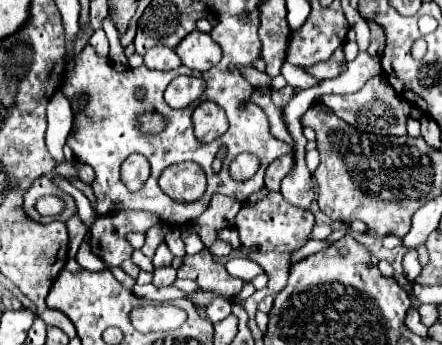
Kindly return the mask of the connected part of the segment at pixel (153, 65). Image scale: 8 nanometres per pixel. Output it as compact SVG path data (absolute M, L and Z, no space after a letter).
M152 47L146 55L144 55L144 65L148 69L160 69L160 71L172 71L176 67L180 67L180 57L176 55L174 49L170 47Z

